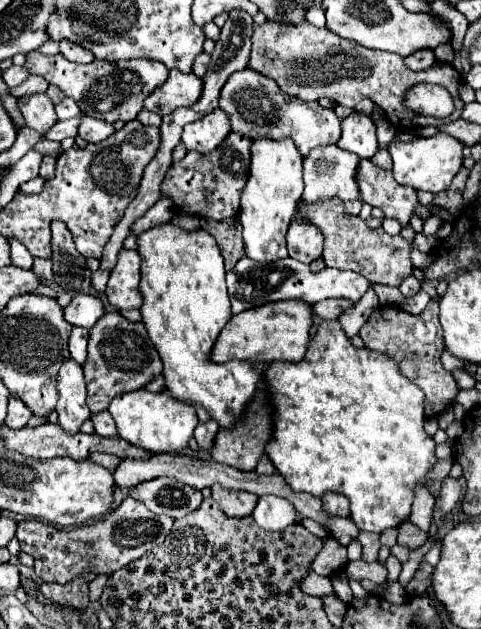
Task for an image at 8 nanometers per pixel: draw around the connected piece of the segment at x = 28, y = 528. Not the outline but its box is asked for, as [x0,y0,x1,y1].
[17,499,173,583]

